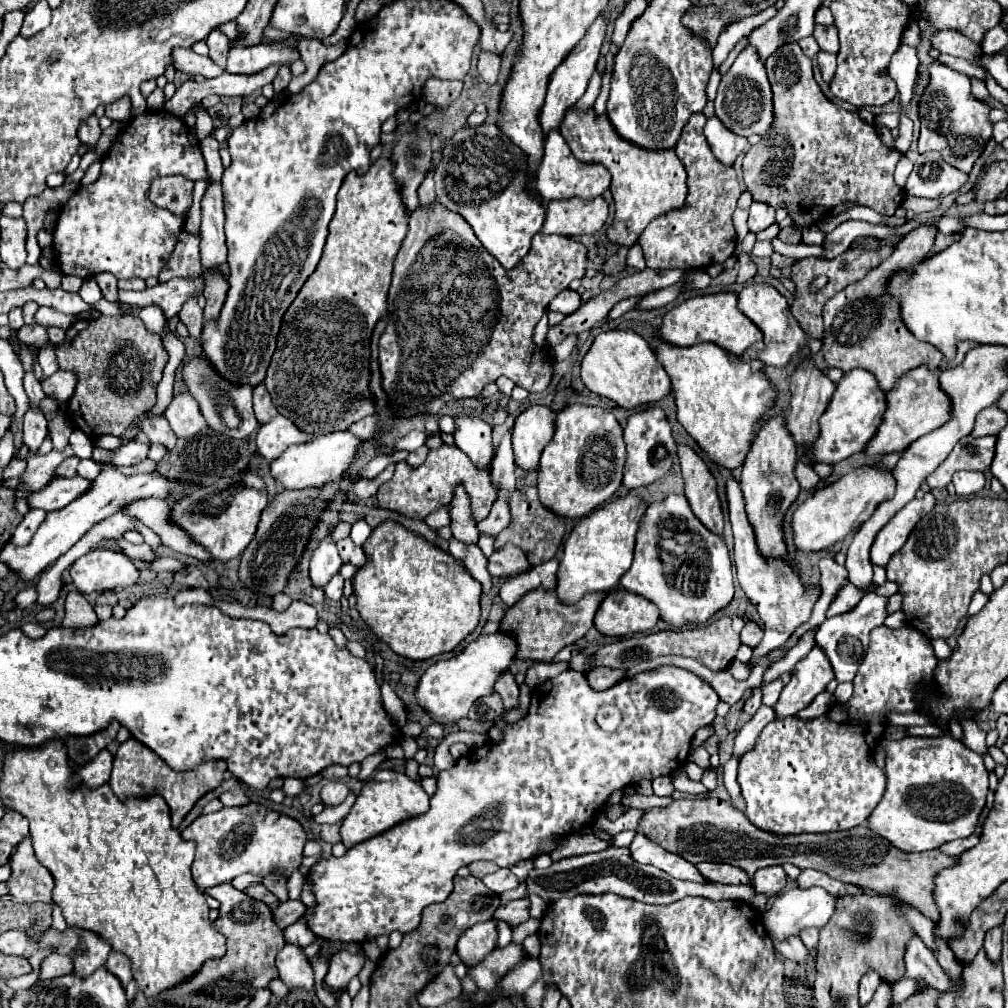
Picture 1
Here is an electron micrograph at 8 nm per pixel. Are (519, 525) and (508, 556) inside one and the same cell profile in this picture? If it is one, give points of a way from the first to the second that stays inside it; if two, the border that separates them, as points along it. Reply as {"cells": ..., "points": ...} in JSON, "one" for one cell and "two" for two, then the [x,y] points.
{"cells":"two","points":[[495,551],[501,550],[504,546],[507,546],[508,544],[519,546],[526,553],[527,559],[530,561],[531,566]]}

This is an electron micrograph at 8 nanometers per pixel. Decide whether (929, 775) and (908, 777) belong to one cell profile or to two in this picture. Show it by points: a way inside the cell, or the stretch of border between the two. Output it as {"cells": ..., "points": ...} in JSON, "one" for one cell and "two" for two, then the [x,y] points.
{"cells":"one","points":[[918,778]]}

